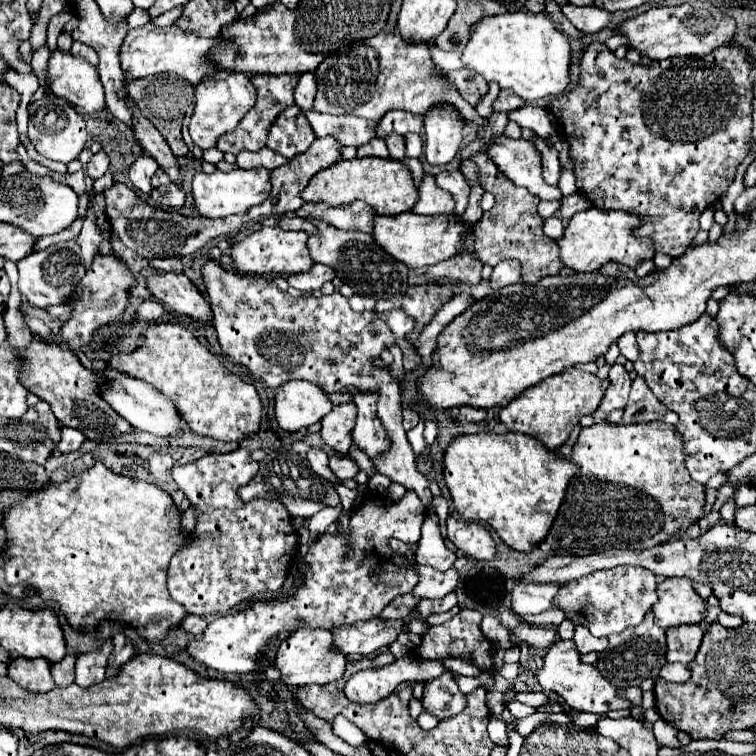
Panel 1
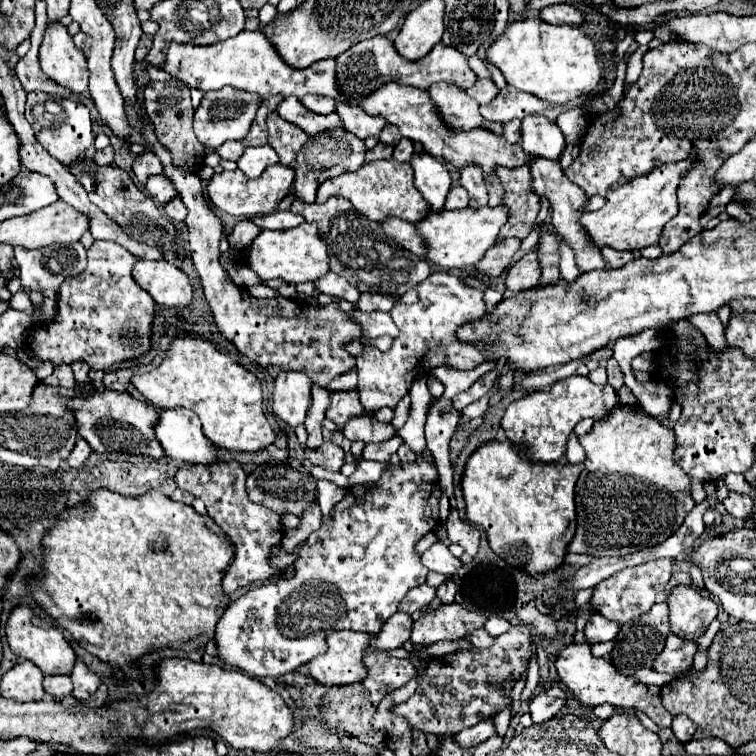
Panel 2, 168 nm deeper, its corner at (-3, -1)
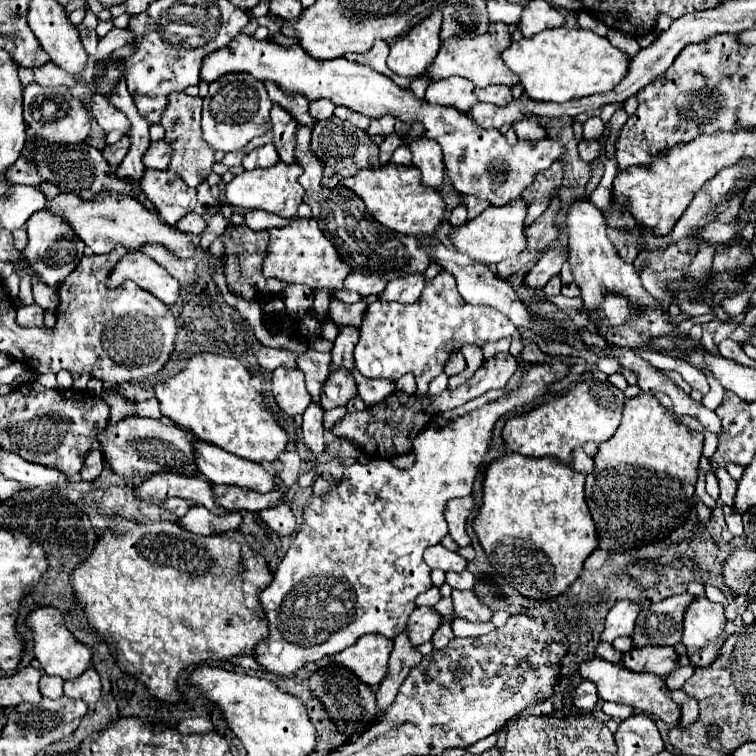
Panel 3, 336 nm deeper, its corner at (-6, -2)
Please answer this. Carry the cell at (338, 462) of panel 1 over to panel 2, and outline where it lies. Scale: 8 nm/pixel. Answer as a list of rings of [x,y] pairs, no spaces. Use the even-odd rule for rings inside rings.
[[[332,442],[320,444],[320,450],[308,450],[304,446],[304,456],[312,462],[322,466],[324,470],[340,470],[344,464],[344,450]]]

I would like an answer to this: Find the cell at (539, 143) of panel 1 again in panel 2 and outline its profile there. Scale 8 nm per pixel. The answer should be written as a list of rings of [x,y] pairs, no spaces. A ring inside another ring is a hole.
[[[528,116],[522,120],[522,148],[532,156],[558,160],[564,148],[560,128],[544,116]]]

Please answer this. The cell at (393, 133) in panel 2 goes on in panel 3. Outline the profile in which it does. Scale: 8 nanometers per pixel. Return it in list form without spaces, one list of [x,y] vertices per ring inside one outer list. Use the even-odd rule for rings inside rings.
[[[385,115],[383,119],[375,119],[375,121],[371,121],[371,127],[367,129],[367,133],[387,137],[387,135],[395,133],[395,119],[389,115]]]

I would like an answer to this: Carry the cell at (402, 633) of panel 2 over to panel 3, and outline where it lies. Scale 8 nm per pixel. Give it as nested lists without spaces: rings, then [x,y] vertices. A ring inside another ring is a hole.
[[[417,607],[407,619],[405,633],[413,645],[421,645],[431,639],[437,627],[439,627],[439,613],[433,607]]]

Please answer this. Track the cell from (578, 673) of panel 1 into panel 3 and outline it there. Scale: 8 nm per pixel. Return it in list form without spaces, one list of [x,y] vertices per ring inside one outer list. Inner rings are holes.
[[[593,657],[593,659],[585,659],[579,665],[579,675],[585,681],[591,681],[597,685],[597,695],[603,701],[615,701],[615,703],[623,703],[623,705],[631,705],[641,713],[647,715],[655,715],[659,717],[663,723],[667,723],[669,727],[675,727],[679,723],[679,713],[681,709],[677,707],[677,703],[661,689],[663,687],[663,679],[657,675],[649,675],[649,673],[635,673],[629,671],[621,665],[615,665],[611,661],[605,661],[601,657]]]

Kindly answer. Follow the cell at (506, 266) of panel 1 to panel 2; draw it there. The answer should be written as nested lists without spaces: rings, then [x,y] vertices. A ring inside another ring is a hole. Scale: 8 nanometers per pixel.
[[[528,252],[522,260],[510,266],[506,276],[506,296],[536,288],[538,282],[540,282],[540,262],[536,258],[536,252]]]

